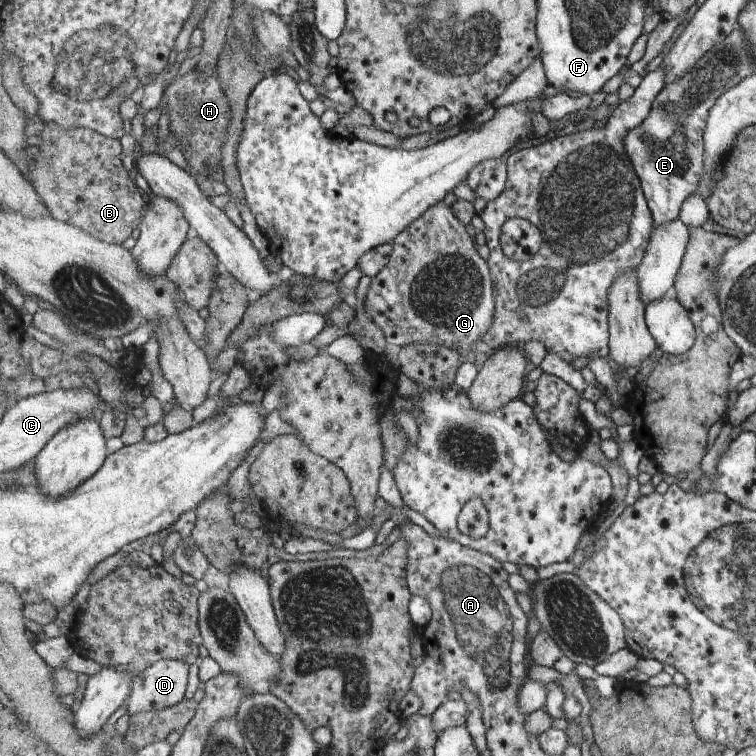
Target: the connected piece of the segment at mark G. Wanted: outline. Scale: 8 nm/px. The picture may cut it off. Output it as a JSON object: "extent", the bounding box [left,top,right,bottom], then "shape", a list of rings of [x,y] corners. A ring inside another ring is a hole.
{"extent":[364,202,496,355],"shape":[[[443,202],[435,204],[429,208],[422,218],[419,218],[413,225],[407,228],[393,243],[394,250],[390,257],[389,265],[378,275],[372,278],[368,293],[364,300],[366,315],[383,331],[386,337],[386,342],[389,344],[397,345],[400,348],[408,344],[415,344],[418,342],[441,344],[449,346],[449,348],[457,348],[463,354],[471,355],[471,348],[479,346],[483,341],[483,336],[487,334],[489,328],[493,326],[496,314],[495,295],[493,294],[493,280],[491,272],[489,272],[489,264],[479,256],[477,252],[478,247],[475,239],[471,239],[467,228],[461,224],[459,218],[451,212],[451,208],[445,206]]]}

